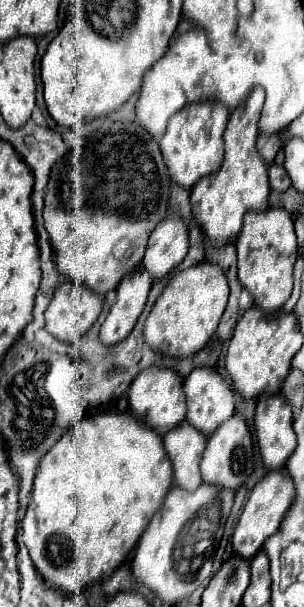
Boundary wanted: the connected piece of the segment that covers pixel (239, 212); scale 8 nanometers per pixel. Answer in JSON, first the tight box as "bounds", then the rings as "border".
{"bounds":[191,88,269,242],"border":[[[253,88],[245,102],[241,102],[229,118],[225,128],[225,158],[221,168],[205,178],[201,178],[191,190],[191,208],[193,218],[205,230],[211,242],[227,242],[235,238],[241,230],[243,214],[247,212],[263,212],[267,210],[269,198],[269,182],[267,182],[267,164],[257,154],[255,140],[259,134],[259,112],[263,106],[265,92],[261,88]]]}

